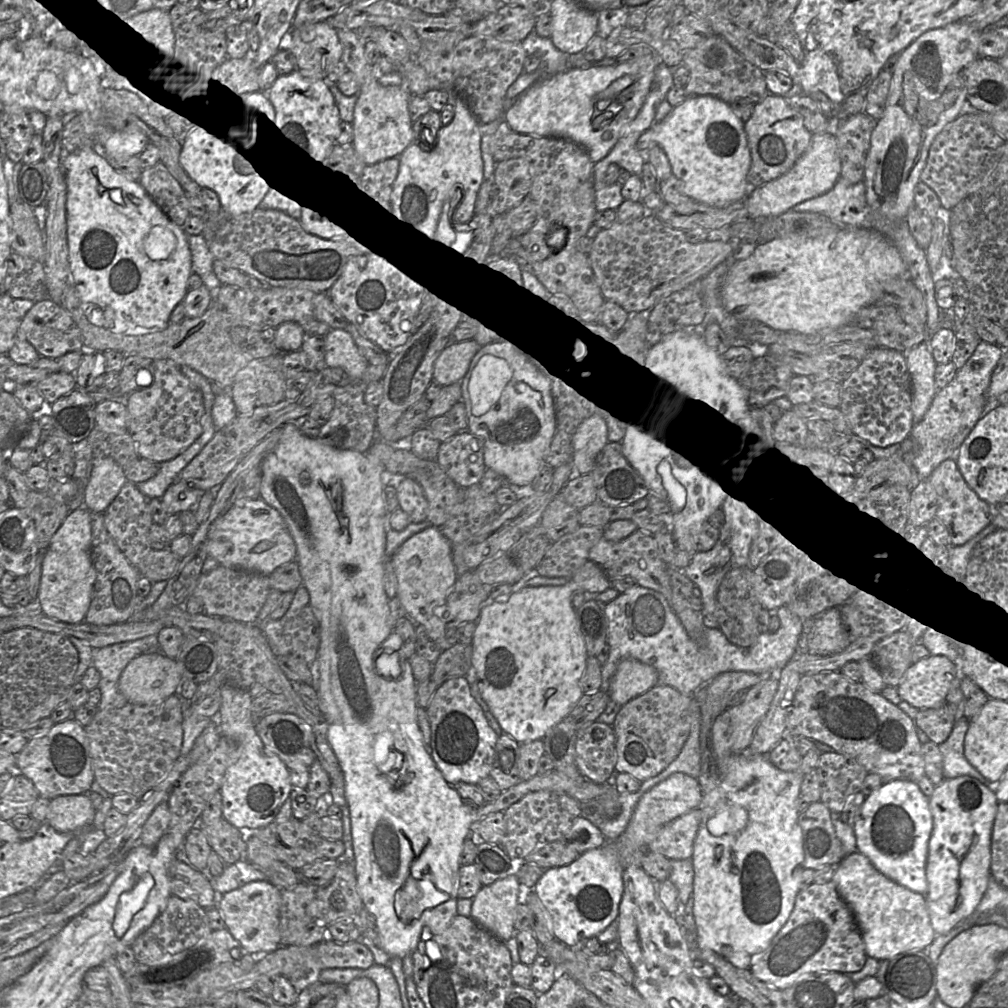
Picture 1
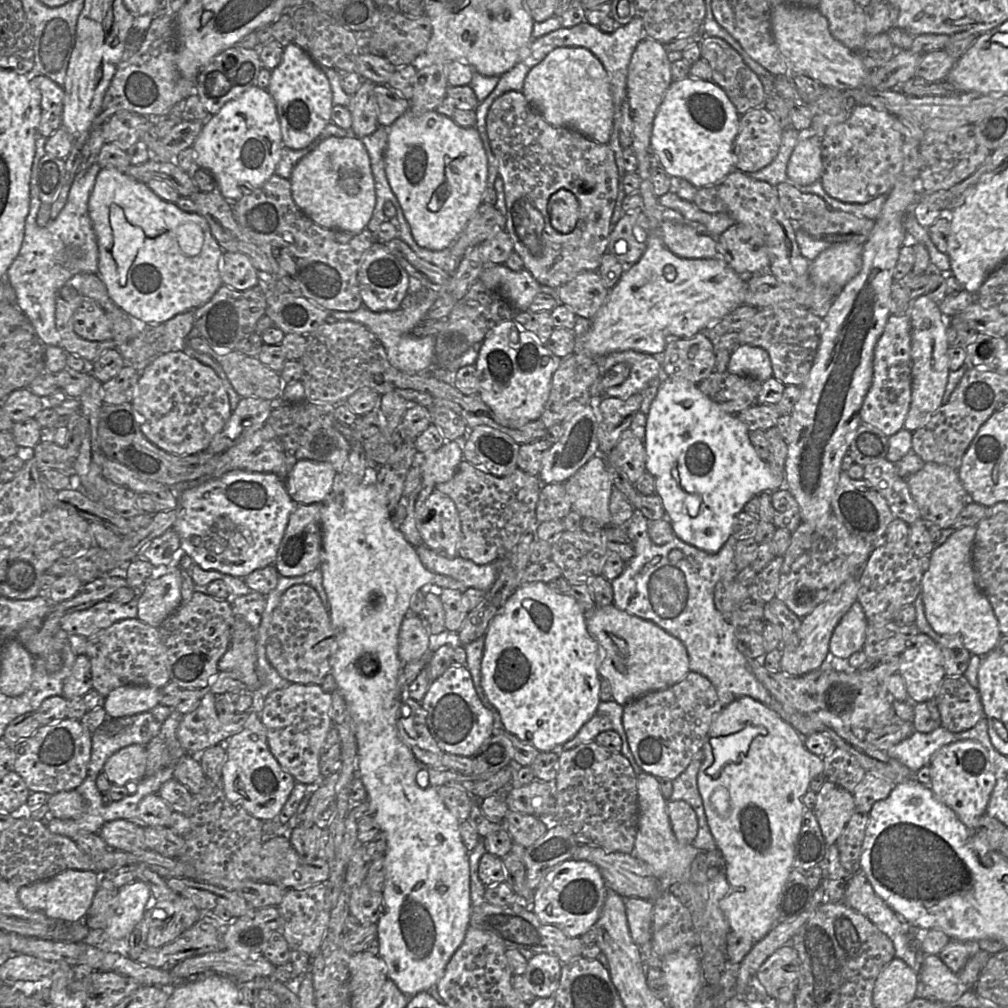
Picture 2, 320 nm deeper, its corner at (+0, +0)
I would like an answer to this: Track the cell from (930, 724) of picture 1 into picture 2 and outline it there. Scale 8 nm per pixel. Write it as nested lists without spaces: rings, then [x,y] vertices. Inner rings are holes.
[[[964,675],[946,676],[934,698],[940,715],[940,726],[952,733],[960,733],[973,728],[985,718],[983,705],[977,688],[970,685]]]

